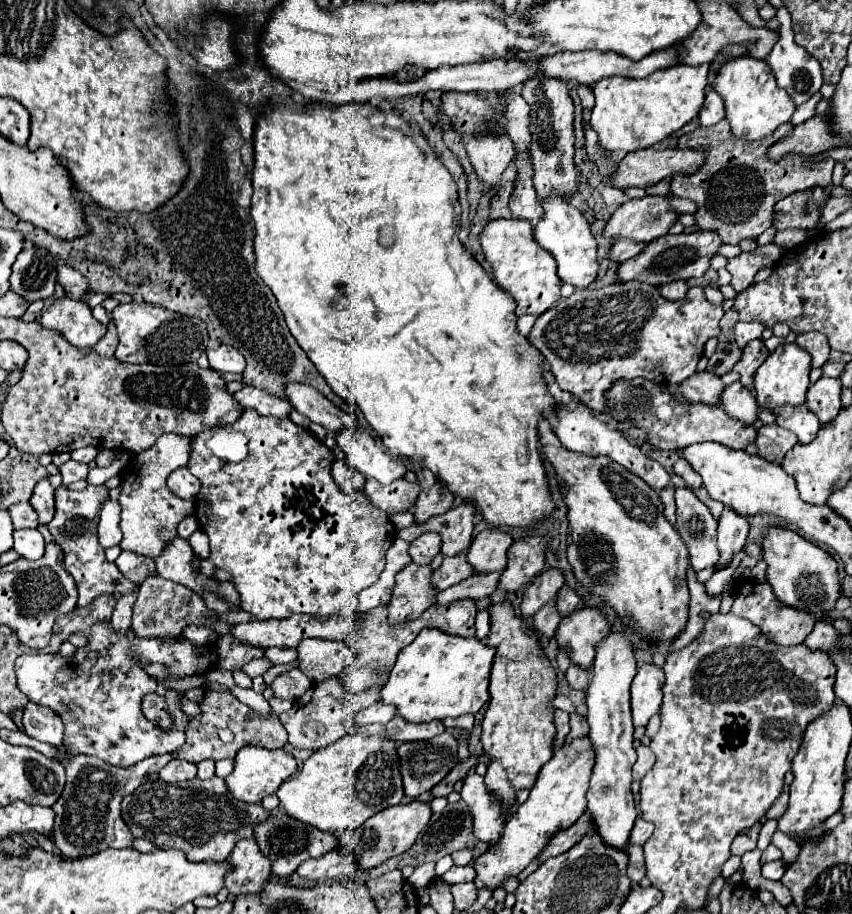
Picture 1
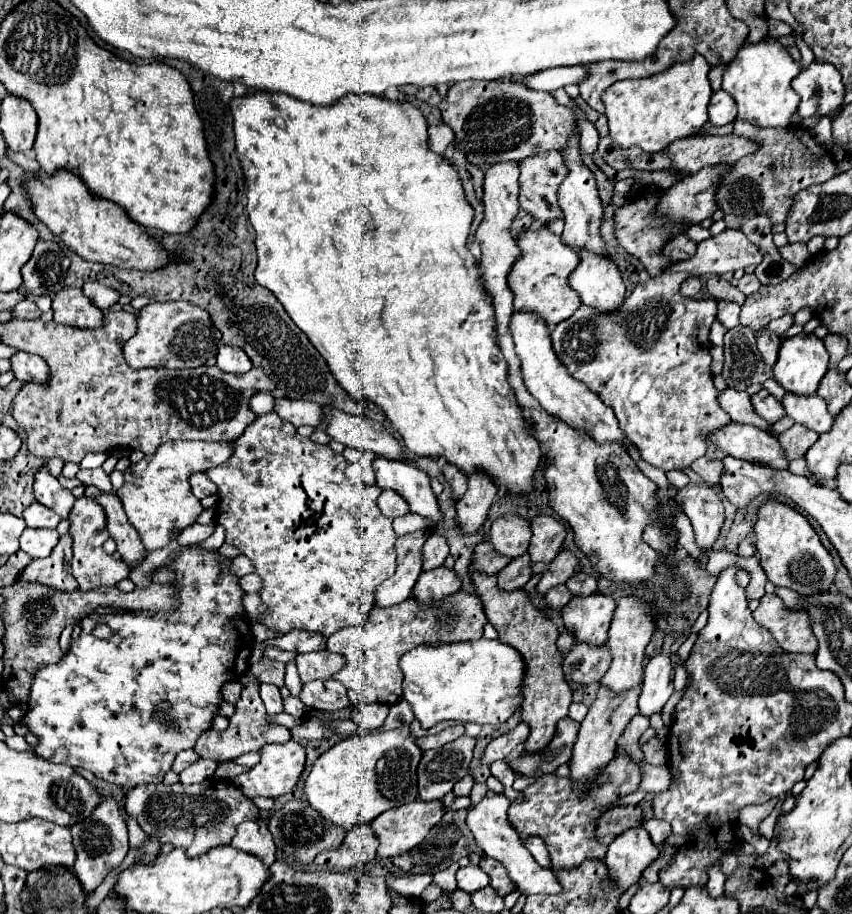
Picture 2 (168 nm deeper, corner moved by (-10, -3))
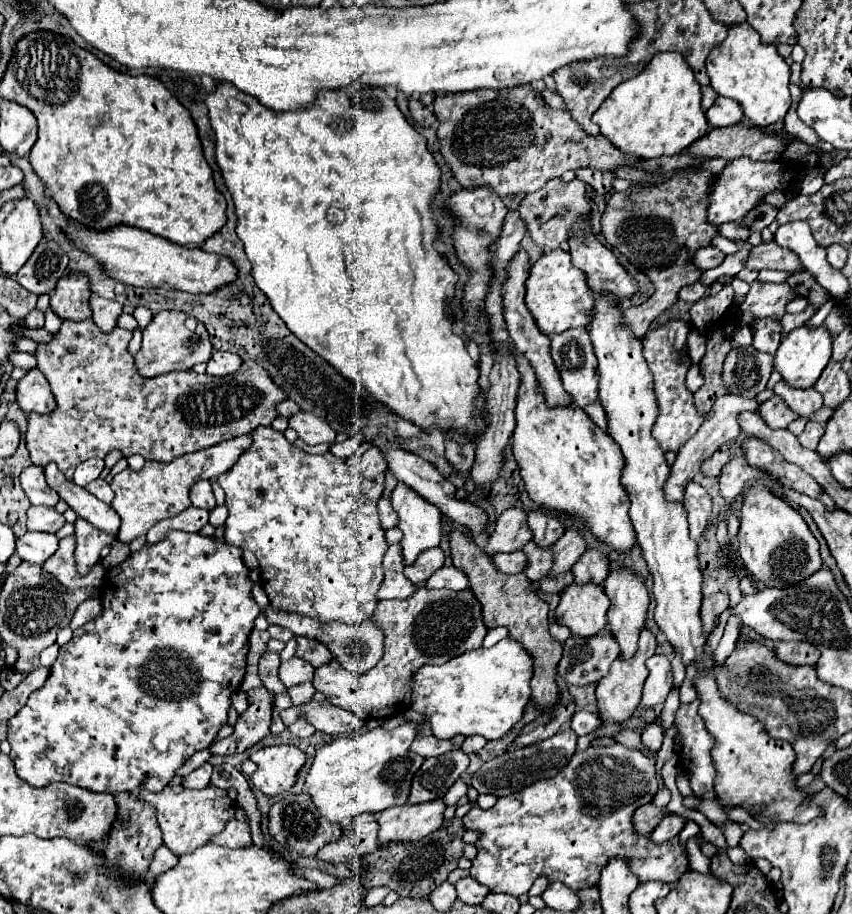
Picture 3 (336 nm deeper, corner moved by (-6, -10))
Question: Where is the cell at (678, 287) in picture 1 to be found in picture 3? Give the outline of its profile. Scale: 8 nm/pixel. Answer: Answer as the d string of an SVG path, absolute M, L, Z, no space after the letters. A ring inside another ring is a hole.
M695 282L695 284L689 284L687 288L681 288L679 298L681 298L683 302L687 302L687 304L695 304L695 302L699 302L699 300L705 298L705 292L707 292L707 286Z

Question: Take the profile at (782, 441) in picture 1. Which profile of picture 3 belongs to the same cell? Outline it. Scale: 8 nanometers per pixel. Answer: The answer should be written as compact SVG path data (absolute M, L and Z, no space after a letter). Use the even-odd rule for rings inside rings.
M807 422L803 434L799 434L799 444L803 448L807 448L807 450L815 450L821 436L823 436L823 424L819 424L819 422Z

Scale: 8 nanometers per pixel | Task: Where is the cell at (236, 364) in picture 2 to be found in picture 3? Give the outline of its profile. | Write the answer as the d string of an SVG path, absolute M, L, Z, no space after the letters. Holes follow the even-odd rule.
M213 352L211 360L207 362L207 374L211 376L229 376L241 368L243 360L233 352Z

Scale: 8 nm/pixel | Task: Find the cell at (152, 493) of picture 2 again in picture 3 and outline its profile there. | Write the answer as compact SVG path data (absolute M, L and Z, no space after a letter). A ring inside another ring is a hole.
M239 436L235 440L193 452L193 454L183 454L167 464L159 464L155 460L147 460L143 470L135 472L131 468L125 468L117 476L113 476L111 488L115 492L115 498L111 506L115 512L121 516L121 528L119 528L119 540L125 544L131 544L137 536L145 536L159 520L173 518L187 510L191 506L189 500L189 488L199 480L211 480L217 478L219 474L227 472L237 458L245 452L245 448L251 444L251 436Z

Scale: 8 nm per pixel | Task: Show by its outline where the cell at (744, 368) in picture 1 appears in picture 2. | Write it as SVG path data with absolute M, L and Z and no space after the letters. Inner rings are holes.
M759 333L759 337L757 337L757 347L759 347L765 363L771 367L777 361L779 345L781 345L781 337L777 333Z

